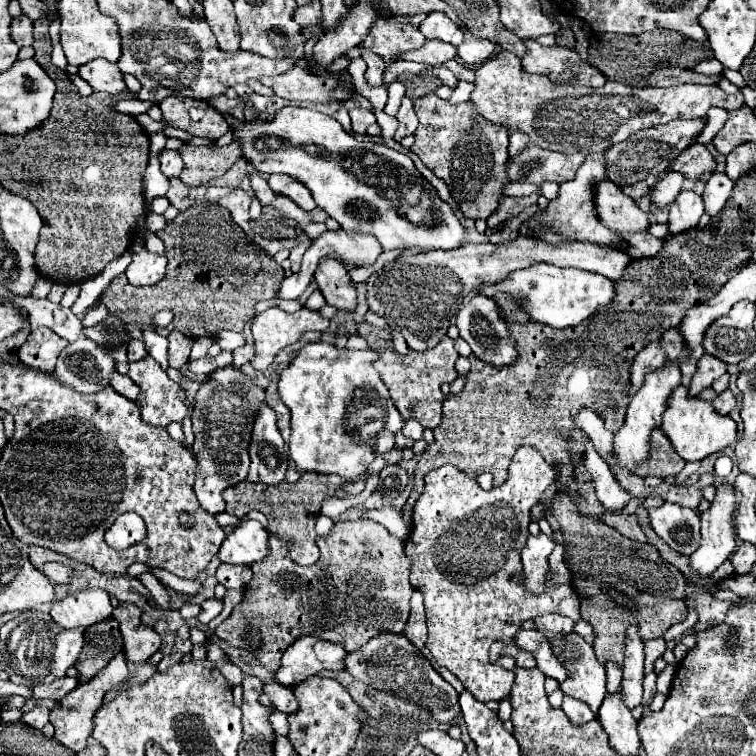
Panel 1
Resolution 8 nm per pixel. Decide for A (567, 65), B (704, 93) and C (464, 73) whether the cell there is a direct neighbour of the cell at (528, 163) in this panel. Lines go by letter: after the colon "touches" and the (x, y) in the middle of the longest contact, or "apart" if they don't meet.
A: apart
B: touches (556, 151)
C: apart

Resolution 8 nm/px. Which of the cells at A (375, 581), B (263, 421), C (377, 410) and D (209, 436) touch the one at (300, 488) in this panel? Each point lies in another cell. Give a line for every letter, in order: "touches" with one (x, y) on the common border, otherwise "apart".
A: touches (288, 551)
B: touches (264, 483)
C: touches (326, 473)
D: touches (228, 487)

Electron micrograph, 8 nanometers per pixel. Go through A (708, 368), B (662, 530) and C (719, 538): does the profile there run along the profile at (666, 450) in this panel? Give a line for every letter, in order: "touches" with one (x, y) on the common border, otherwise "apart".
A: apart
B: apart
C: apart

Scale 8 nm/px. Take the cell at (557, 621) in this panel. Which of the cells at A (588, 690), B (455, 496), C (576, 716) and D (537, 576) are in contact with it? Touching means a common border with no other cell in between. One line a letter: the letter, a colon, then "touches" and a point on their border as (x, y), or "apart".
A: touches (561, 633)
B: touches (556, 613)
C: apart
D: apart

